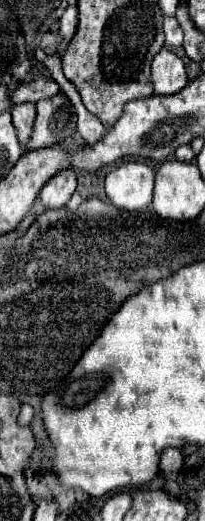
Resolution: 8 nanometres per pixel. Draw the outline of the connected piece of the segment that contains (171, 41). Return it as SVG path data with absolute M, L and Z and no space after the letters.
M165 18L163 22L163 30L165 30L165 46L169 48L181 48L183 46L183 30L177 22L177 18Z

